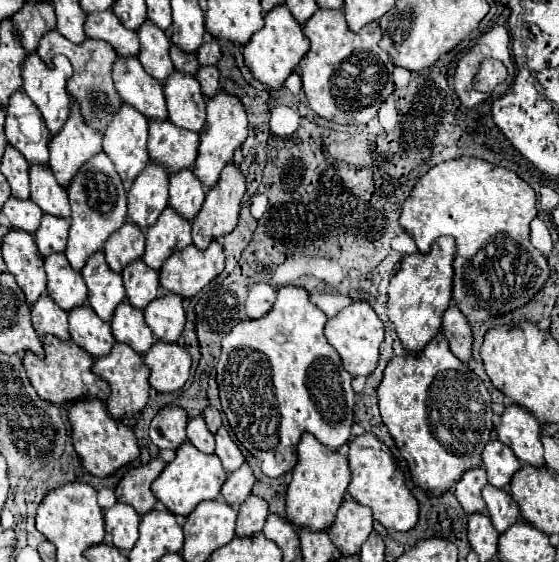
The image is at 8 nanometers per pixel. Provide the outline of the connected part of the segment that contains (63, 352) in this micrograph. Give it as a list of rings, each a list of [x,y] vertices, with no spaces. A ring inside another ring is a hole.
[[[50,334],[42,338],[42,344],[44,344],[44,352],[46,352],[44,360],[34,356],[32,352],[26,352],[26,356],[22,360],[26,374],[28,374],[34,390],[40,394],[40,398],[46,398],[46,402],[52,402],[56,406],[78,400],[82,396],[98,398],[102,402],[108,400],[108,394],[110,394],[108,382],[90,370],[94,364],[94,358],[90,354],[80,350],[80,346],[76,346],[74,342],[60,342],[56,336],[50,336]]]

